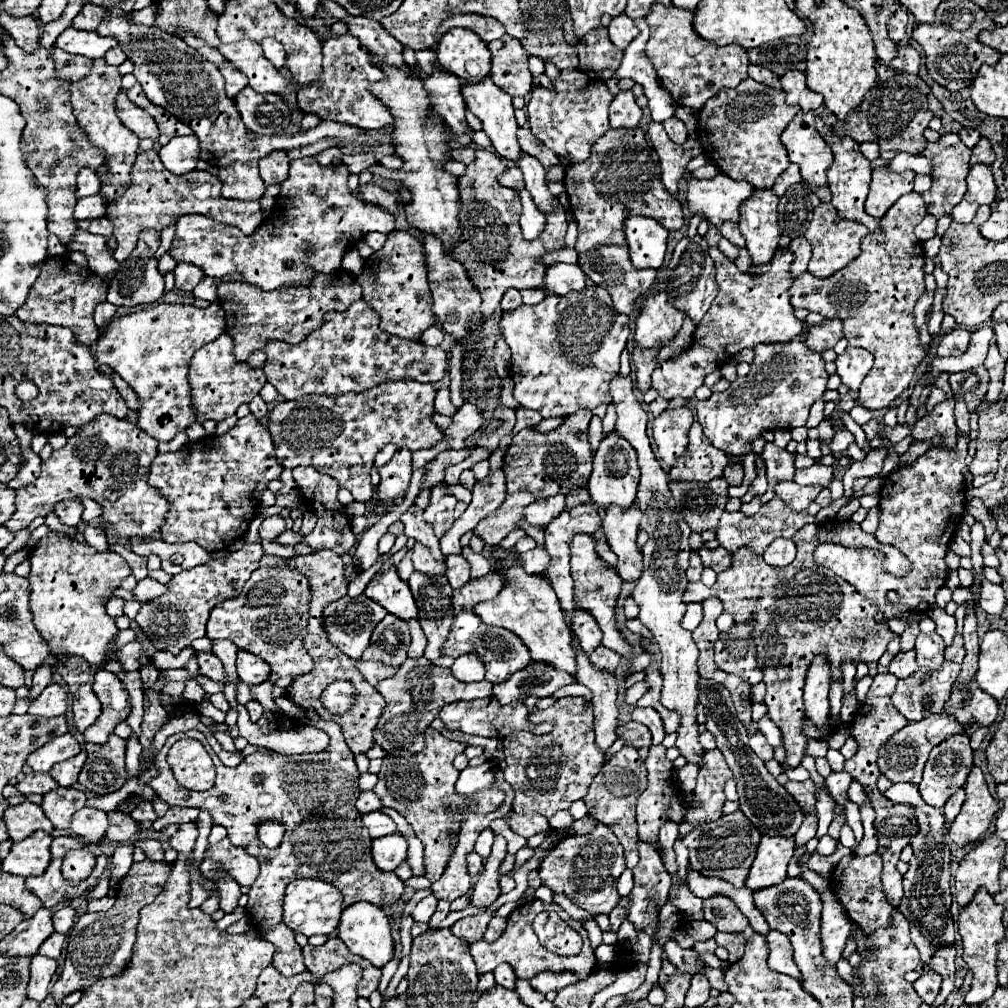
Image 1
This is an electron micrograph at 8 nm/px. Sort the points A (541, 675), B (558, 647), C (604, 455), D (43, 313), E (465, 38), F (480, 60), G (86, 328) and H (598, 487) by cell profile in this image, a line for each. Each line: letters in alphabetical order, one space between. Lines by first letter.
A
B
C H
D G
E F

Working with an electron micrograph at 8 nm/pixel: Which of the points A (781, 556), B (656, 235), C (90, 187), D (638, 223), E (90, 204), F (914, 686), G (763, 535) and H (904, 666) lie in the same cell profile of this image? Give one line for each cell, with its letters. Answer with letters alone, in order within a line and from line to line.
A
B D
C
E
F
G
H

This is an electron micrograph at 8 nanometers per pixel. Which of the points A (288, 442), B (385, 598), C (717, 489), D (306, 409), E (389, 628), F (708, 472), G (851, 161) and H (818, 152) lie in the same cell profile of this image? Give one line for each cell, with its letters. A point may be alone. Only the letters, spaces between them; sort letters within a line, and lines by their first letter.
A D
B
C
E
F
G
H

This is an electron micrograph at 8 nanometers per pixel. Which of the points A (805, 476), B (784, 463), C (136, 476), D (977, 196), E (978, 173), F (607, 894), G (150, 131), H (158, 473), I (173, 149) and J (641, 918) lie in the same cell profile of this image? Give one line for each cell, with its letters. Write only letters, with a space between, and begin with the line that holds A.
A
B
C
D E
F
G
H
I
J

